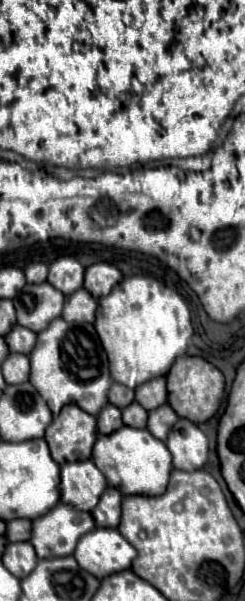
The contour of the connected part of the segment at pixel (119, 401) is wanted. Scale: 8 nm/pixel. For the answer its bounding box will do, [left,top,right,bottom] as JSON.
[108,383,134,409]

